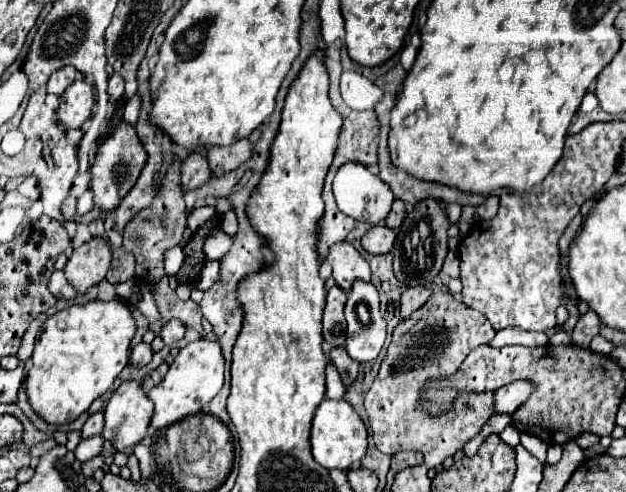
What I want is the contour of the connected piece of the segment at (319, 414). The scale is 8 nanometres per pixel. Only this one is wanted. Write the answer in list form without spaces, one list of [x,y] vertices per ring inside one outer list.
[[[324,399],[320,407],[316,409],[316,415],[312,421],[310,443],[312,443],[312,455],[322,467],[348,471],[350,465],[358,465],[360,459],[366,455],[366,447],[368,447],[366,437],[368,437],[366,427],[348,401]]]

